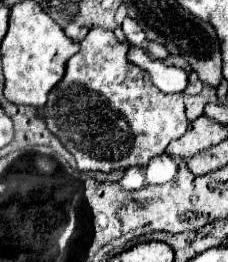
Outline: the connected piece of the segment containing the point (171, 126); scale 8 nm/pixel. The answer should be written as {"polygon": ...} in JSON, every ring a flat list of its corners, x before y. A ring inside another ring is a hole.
{"polygon":[[92,28,80,42,80,52,66,64,64,78,50,90,46,106,40,108,48,130,60,138,64,148,76,158,78,170,82,172,112,172,132,166,146,166,152,158,164,152,168,142,182,138,186,132,188,120,184,114,182,94,164,94,158,90,150,76,128,60,128,50,130,46,116,40,110,30]]}

